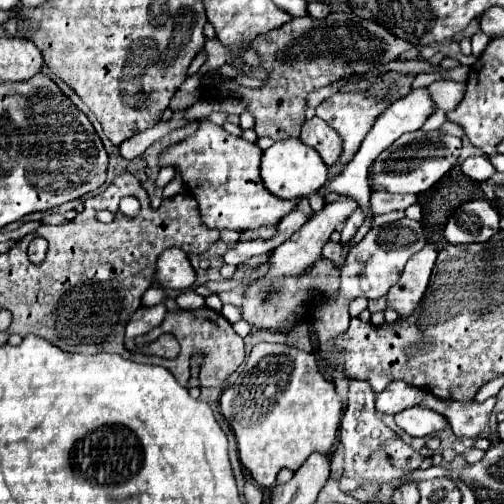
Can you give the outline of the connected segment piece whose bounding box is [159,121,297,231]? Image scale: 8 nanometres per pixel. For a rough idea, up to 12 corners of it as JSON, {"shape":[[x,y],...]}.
{"shape":[[211,121],[159,155],[203,223],[277,225],[297,201],[259,179],[261,149]]}

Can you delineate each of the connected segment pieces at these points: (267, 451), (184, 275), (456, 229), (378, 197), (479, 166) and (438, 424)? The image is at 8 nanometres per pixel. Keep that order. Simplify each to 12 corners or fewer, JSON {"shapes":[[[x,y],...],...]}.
{"shapes":[[[257,343],[219,409],[269,489],[331,453],[343,403],[313,353]],[[167,249],[157,261],[157,283],[189,289],[197,275],[187,253]],[[485,199],[459,207],[445,227],[453,245],[485,243],[499,213]],[[385,191],[371,194],[375,215],[407,209],[415,194],[395,195]],[[469,157],[461,169],[473,181],[489,179],[495,167],[487,157]],[[425,405],[397,413],[395,423],[411,437],[443,431],[447,419]]]}

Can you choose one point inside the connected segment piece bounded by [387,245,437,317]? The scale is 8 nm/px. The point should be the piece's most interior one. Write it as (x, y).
(404, 296)

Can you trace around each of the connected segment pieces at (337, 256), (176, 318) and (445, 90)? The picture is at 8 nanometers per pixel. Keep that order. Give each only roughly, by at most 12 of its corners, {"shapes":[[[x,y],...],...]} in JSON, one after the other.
{"shapes":[[[329,241],[323,247],[323,257],[335,267],[345,265],[343,249],[339,243]],[[209,307],[167,312],[137,345],[171,333],[177,359],[153,357],[187,387],[203,351],[201,387],[221,385],[245,359],[243,339]],[[443,79],[429,85],[437,109],[453,111],[465,83]]]}

